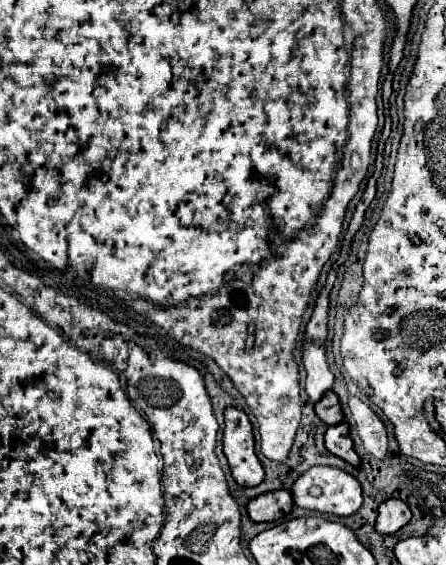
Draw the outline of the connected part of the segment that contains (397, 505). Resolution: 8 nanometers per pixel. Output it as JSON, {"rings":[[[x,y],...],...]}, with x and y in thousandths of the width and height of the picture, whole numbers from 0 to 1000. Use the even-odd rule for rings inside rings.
{"rings":[[[868,883],[850,894],[850,912],[841,922],[841,936],[859,947],[890,943],[922,919],[922,901],[899,883]]]}

